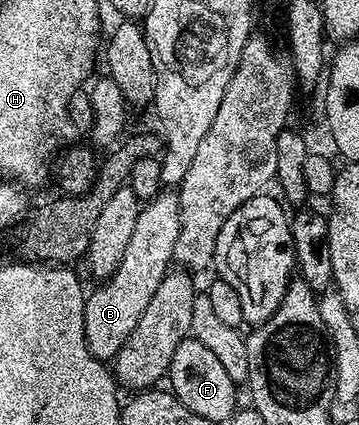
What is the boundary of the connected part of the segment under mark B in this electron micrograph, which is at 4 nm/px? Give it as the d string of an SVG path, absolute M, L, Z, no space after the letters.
M163 190L139 210L132 237L124 249L124 257L120 257L120 265L109 279L99 282L98 288L86 295L82 324L86 334L86 348L93 358L113 360L124 341L128 341L132 329L136 329L136 321L140 321L140 313L148 309L152 293L156 293L160 281L171 266L179 233L178 197L173 190Z

